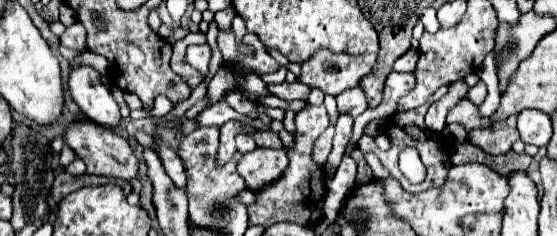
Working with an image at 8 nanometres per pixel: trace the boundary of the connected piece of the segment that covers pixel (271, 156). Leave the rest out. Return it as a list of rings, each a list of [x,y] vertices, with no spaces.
[[[255,148],[253,152],[243,154],[237,170],[251,190],[259,190],[261,186],[277,180],[287,164],[289,160],[283,148],[281,150]]]

